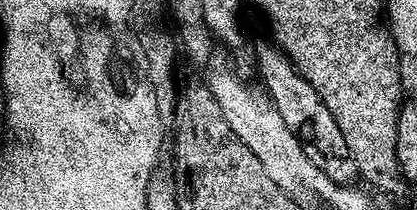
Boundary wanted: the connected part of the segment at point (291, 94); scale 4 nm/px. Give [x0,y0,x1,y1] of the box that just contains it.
[257,42,358,185]

